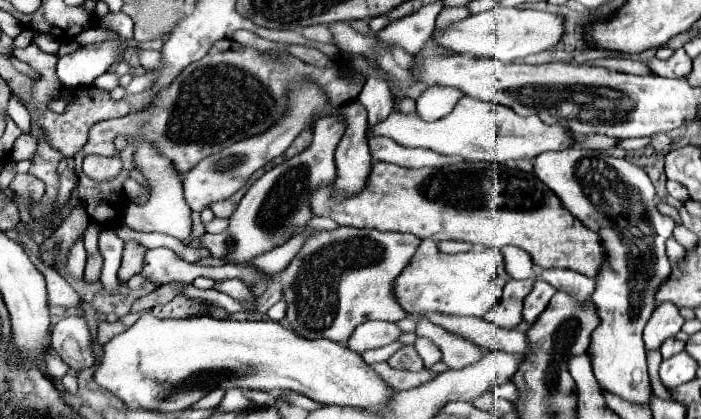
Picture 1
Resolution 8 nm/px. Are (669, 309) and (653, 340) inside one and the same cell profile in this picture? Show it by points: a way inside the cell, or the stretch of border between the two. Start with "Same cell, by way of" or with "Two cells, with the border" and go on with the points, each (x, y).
Same cell, by way of (654, 324)

